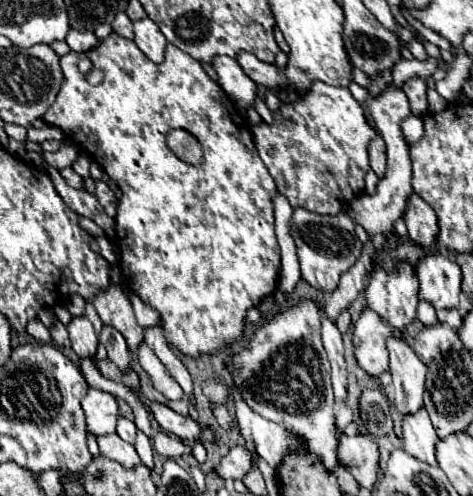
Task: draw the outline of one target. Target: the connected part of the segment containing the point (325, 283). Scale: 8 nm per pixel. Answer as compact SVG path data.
M296 208L292 214L292 238L298 250L302 278L326 294L332 294L336 290L340 276L348 268L352 268L362 254L362 242L356 236L356 224L348 216L348 212L340 212L336 216L322 216L312 214L304 208Z

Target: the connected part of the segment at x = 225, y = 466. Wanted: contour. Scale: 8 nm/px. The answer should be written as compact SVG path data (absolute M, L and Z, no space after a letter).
M236 446L220 460L214 472L222 480L236 480L236 478L244 478L252 470L252 466L256 466L256 460L242 446Z

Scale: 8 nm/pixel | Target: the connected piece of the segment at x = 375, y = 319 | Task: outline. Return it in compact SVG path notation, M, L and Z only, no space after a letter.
M366 308L354 326L354 352L358 364L370 376L380 376L388 370L386 340L390 336L398 336L408 342L408 332L404 328L384 322L380 314L376 314L372 308Z

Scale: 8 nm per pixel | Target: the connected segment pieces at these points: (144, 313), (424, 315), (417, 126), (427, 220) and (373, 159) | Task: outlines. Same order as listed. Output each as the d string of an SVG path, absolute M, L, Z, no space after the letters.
M130 294L130 302L132 302L132 306L134 306L134 312L136 312L136 320L138 320L138 324L142 328L147 328L150 326L162 326L160 320L160 314L153 310L152 308L148 308L136 294Z
M420 302L418 304L418 320L424 324L424 326L432 326L438 322L436 318L436 310L430 302Z
M408 116L402 122L402 132L404 132L404 138L406 138L406 142L410 146L414 142L418 142L424 136L424 122L422 122L422 118L420 116Z
M412 194L412 198L408 200L406 224L408 224L410 238L416 244L420 244L424 248L432 248L432 242L436 242L438 218L436 218L432 206L426 204L418 194Z
M376 136L370 142L368 152L370 152L370 166L372 166L372 170L376 172L378 178L384 178L384 170L386 170L386 146L384 146L384 140L380 136Z

